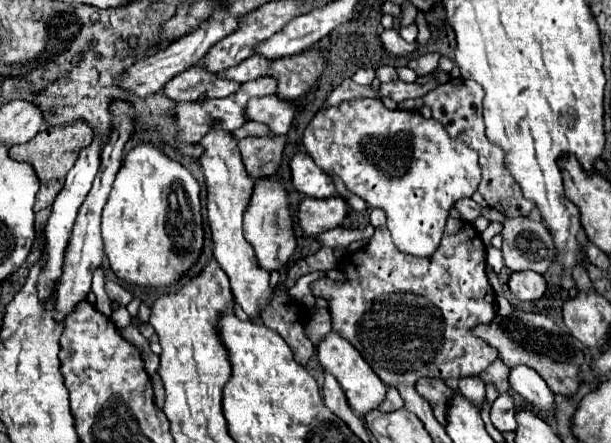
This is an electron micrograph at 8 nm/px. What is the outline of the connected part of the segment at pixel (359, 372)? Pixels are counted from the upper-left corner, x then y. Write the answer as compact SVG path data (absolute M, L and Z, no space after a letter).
M331 331L331 333L319 343L317 355L319 355L321 367L323 367L327 373L331 373L331 375L339 381L339 385L341 385L345 397L347 397L347 403L349 403L349 407L353 409L353 413L355 413L357 417L365 417L369 411L379 409L379 405L385 401L385 389L387 389L387 387L385 387L385 383L371 371L371 367L363 361L363 357L359 355L359 351L355 351L355 349L351 347L351 343L347 343L345 339L339 339L339 335L335 335L335 331Z

